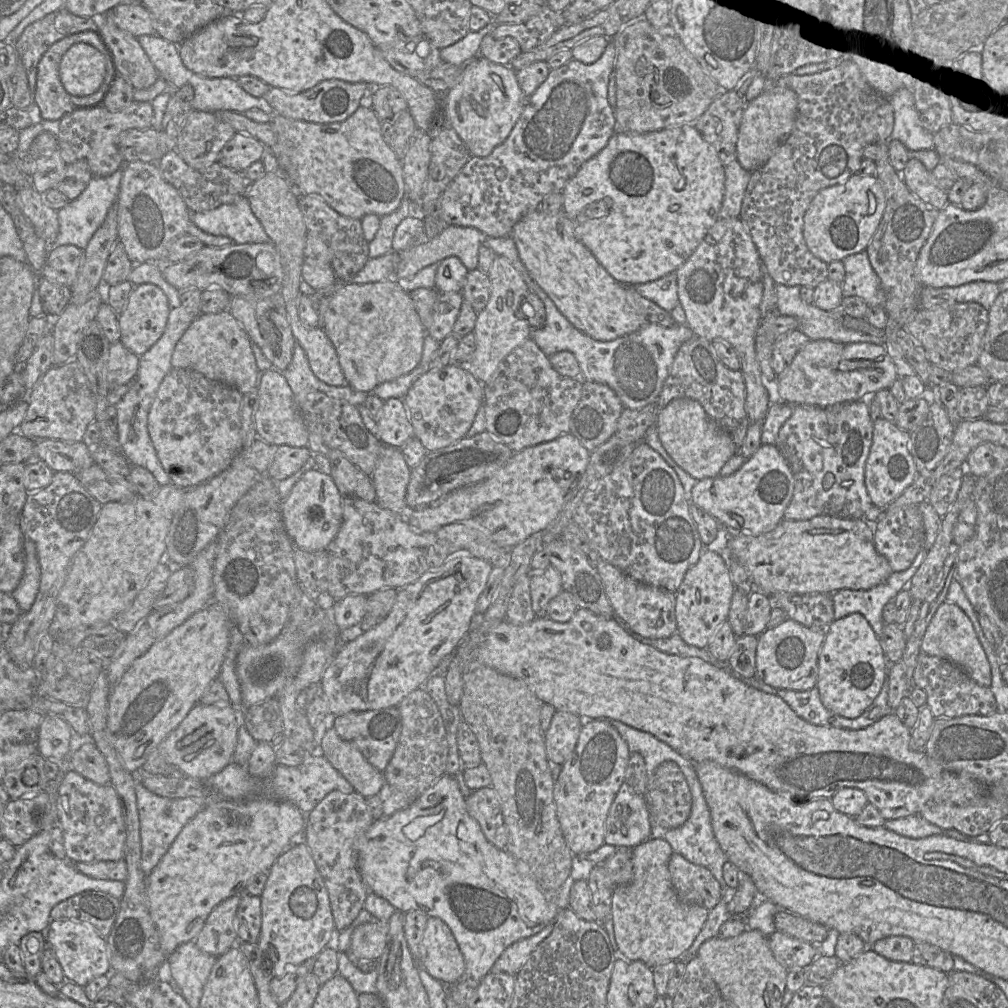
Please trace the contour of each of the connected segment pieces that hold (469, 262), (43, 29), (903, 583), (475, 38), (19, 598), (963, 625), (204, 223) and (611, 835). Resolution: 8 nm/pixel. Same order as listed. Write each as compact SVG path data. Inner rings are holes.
M447 226L438 236L399 254L395 273L398 281L408 281L421 269L456 256L471 271L478 269L479 248L483 234L472 227Z
M63 7L25 28L13 45L19 61L25 68L32 99L38 63L48 48L72 34L96 30L97 25L98 19L77 16Z
M924 548L917 554L911 566L905 571L892 572L882 583L869 590L841 589L831 595L834 606L834 620L852 613L862 614L879 638L885 625L882 612L884 606L906 589L909 581L923 563L928 550Z
M494 19L479 31L469 31L465 37L451 46L440 49L442 62L455 66L464 66L477 56L480 56L482 39L499 25Z
M24 537L25 567L18 586L11 596L16 600L20 609L26 612L31 609L40 586L40 566L35 544Z
M943 603L937 609L922 638L921 651L947 659L961 667L979 685L991 686L992 673L988 658L970 619L956 604Z
M247 196L216 209L191 213L191 220L202 231L229 237L235 244L265 243L270 238L253 214Z
M624 781L610 807L604 842L617 848L634 848L651 836L651 821L645 796L638 795Z

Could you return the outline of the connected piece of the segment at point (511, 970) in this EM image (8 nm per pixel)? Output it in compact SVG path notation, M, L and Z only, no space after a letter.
M553 923L544 927L540 932L510 945L494 963L491 972L516 975L533 951L551 934L552 930Z

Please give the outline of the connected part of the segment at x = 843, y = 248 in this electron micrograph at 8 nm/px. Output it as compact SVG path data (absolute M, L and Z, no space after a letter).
M854 174L841 184L821 189L804 214L803 237L808 249L827 264L866 250L885 206L885 191L875 175Z

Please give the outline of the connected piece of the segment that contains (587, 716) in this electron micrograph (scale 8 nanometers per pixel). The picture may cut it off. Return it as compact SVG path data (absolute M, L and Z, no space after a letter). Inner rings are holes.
M578 607L572 618L564 623L554 621L549 617L536 617L528 624L513 625L504 619L491 628L480 645L475 649L475 660L501 674L523 681L543 703L553 706L556 711L570 712L583 720L607 719L609 721L623 722L628 726L652 734L693 763L703 761L715 762L722 767L743 774L793 801L807 802L818 798L831 800L832 796L843 788L857 788L863 791L868 799L868 803L875 806L885 820L893 820L919 815L927 803L945 803L955 806L970 805L973 800L986 795L987 792L986 787L975 779L943 770L938 765L930 762L924 751L911 749L911 730L899 720L894 712L885 715L877 722L863 729L841 729L811 724L800 718L781 697L763 692L749 685L745 680L736 676L728 665L716 666L698 657L678 656L662 652L629 635L619 625L619 621L615 616L597 615L586 608Z

